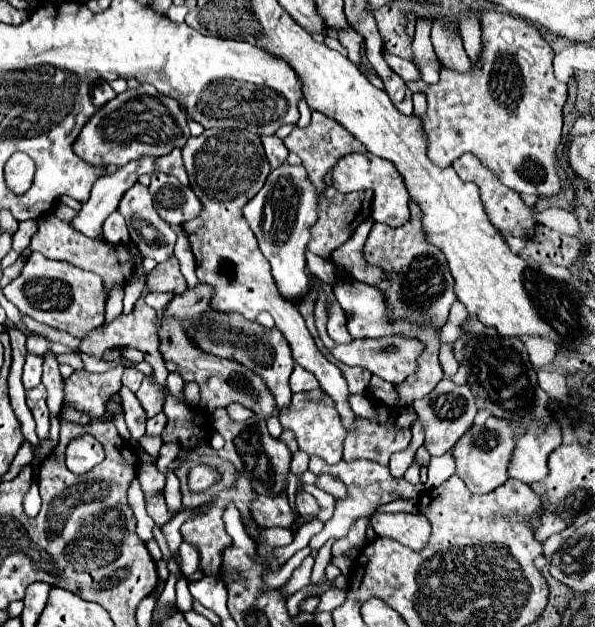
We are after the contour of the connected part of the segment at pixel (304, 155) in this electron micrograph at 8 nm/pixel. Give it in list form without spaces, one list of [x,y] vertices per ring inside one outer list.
[[[312,111],[312,121],[310,121],[310,125],[308,125],[306,129],[298,129],[298,127],[296,127],[296,129],[284,139],[284,145],[302,159],[308,175],[310,175],[314,181],[320,181],[320,185],[322,185],[324,173],[326,173],[340,157],[344,157],[344,155],[348,155],[348,153],[364,153],[364,151],[366,151],[366,147],[364,147],[360,141],[356,141],[356,137],[352,137],[352,133],[348,133],[338,121],[326,117],[326,115],[318,113],[318,111]]]

